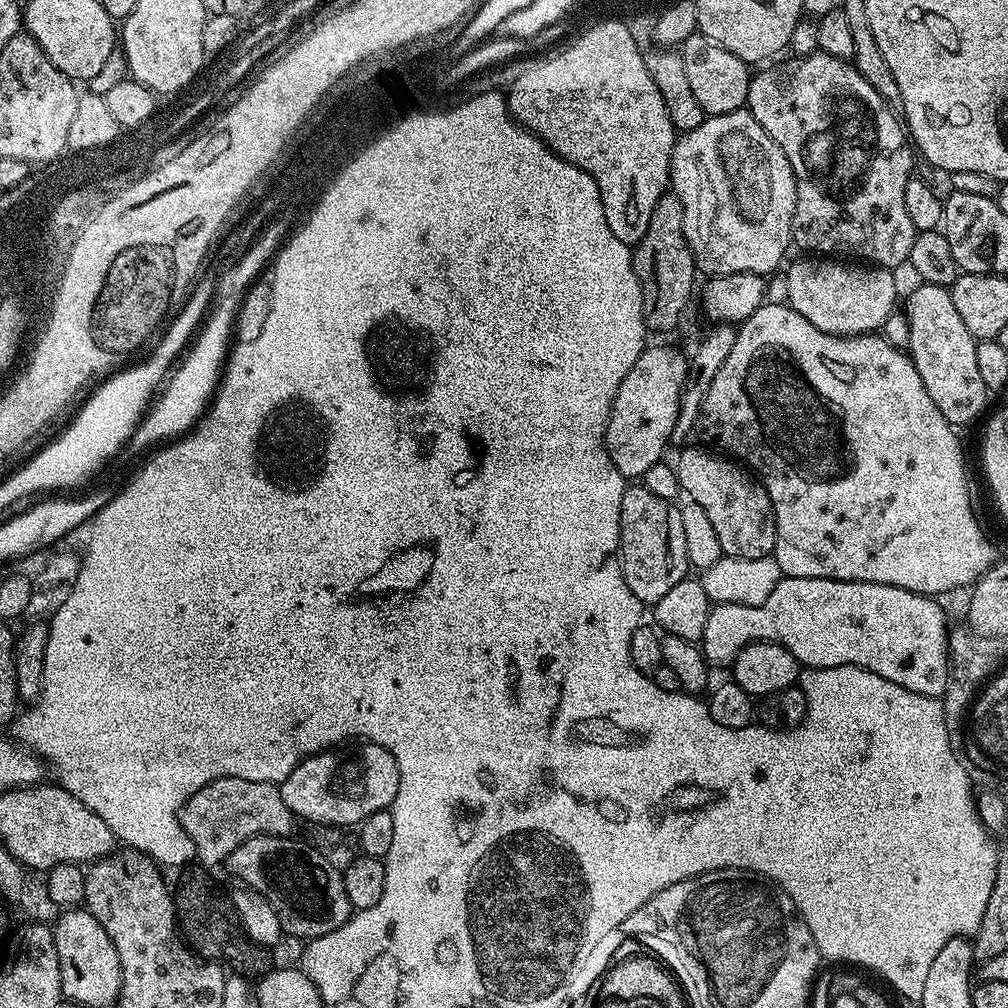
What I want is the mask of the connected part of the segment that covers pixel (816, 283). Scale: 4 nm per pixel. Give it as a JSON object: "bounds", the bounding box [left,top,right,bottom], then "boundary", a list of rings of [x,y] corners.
{"bounds":[785,256,898,336],"boundary":[[[820,256],[803,258],[804,260],[796,261],[785,273],[789,307],[802,314],[818,330],[835,336],[867,335],[883,329],[886,318],[897,307],[898,286],[894,278],[895,273],[891,269],[836,258]]]}

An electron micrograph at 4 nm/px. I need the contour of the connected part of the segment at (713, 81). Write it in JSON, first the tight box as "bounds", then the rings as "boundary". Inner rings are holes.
{"bounds":[678,34,750,116],"boundary":[[[699,34],[685,38],[678,51],[694,98],[698,98],[698,106],[702,106],[704,113],[721,116],[741,111],[747,105],[750,68],[742,58],[730,54],[730,50],[722,50],[718,42],[710,42],[710,38]]]}

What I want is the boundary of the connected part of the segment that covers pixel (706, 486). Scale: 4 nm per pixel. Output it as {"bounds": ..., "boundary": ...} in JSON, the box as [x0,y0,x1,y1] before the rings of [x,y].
{"bounds":[674,447,776,558],"boundary":[[[699,447],[684,449],[674,460],[681,491],[709,515],[725,556],[762,558],[771,555],[776,546],[776,521],[768,491],[739,463]]]}

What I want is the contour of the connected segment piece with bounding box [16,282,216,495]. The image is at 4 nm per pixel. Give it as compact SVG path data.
M206 282L206 286L204 284L200 284L200 286L198 286L194 300L188 304L188 309L182 318L176 321L176 326L172 327L171 336L168 336L163 348L156 352L156 356L138 370L134 370L118 380L105 379L85 402L88 408L84 409L82 416L73 417L67 423L62 441L58 441L52 448L48 448L40 458L36 458L20 474L20 484L16 484L16 488L32 488L37 495L44 494L43 492L46 490L58 490L72 486L100 469L119 448L122 448L131 439L135 426L143 419L157 390L165 381L166 375L177 358L191 341L215 299L216 284Z

